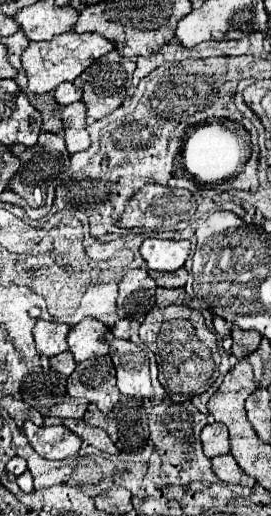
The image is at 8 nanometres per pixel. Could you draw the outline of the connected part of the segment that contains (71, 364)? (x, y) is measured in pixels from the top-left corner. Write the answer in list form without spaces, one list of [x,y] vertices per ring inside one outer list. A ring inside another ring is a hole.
[[[65,351],[65,353],[59,353],[59,355],[53,355],[49,357],[49,363],[55,371],[63,373],[63,375],[71,375],[73,369],[75,369],[75,361],[73,361],[73,355],[69,355],[71,351]]]

